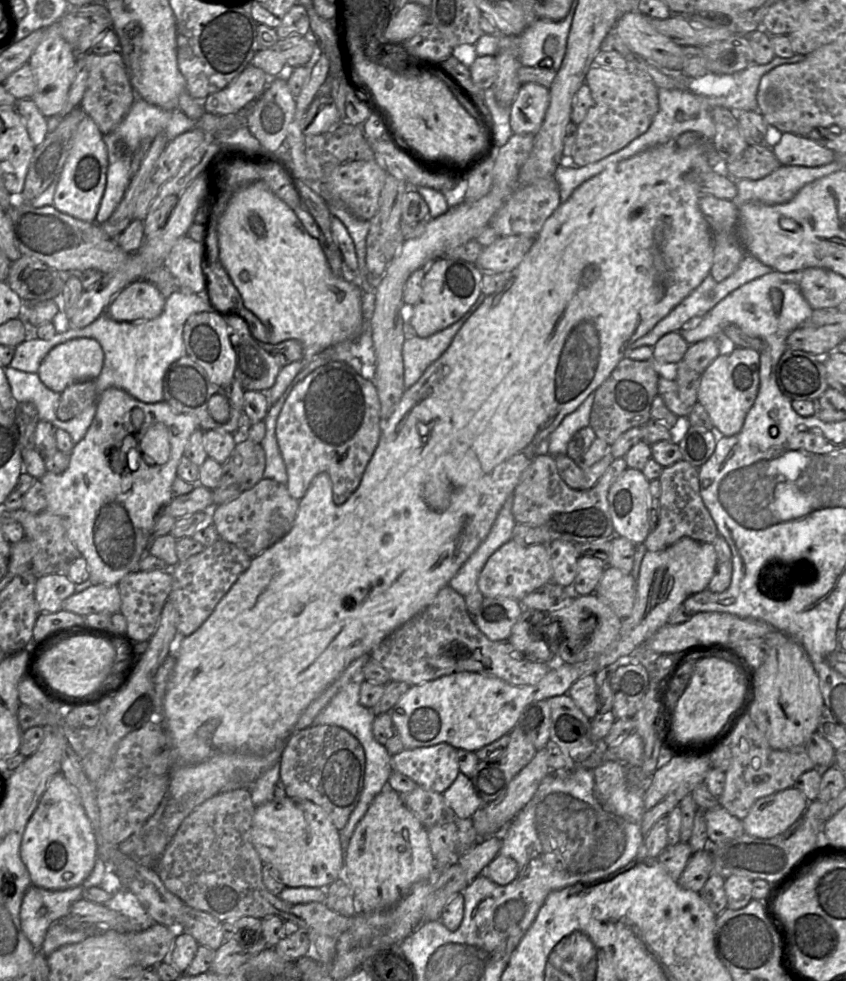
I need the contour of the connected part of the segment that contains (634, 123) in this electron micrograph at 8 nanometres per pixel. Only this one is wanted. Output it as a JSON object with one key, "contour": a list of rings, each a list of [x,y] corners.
{"contour":[[[593,66],[586,74],[592,104],[584,120],[578,124],[571,158],[576,166],[597,162],[619,151],[645,133],[658,112],[658,87],[647,74],[615,71]]]}

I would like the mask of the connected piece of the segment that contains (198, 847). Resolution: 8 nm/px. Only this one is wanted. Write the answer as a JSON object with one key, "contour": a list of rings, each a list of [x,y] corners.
{"contour":[[[249,789],[222,792],[197,806],[182,821],[156,864],[155,870],[165,888],[184,904],[207,912],[221,922],[243,916],[262,919],[269,915],[277,915],[284,921],[290,920],[296,923],[299,929],[313,929],[334,938],[347,931],[352,925],[352,917],[332,911],[324,902],[292,904],[283,901],[266,888],[262,881],[263,862],[251,840],[254,813],[255,806]]]}

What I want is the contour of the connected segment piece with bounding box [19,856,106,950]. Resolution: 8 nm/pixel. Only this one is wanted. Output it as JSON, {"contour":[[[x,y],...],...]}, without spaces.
{"contour":[[[97,856],[91,874],[78,886],[65,890],[47,890],[33,885],[28,888],[20,907],[20,926],[24,935],[36,950],[40,950],[51,924],[69,914],[71,905],[77,900],[82,899],[85,889],[100,886],[105,872],[105,863]]]}

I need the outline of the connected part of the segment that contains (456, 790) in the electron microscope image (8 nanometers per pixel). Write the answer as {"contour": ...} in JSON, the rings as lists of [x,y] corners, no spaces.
{"contour":[[[462,772],[442,794],[458,820],[470,819],[479,808],[487,804],[477,795],[471,779]]]}

